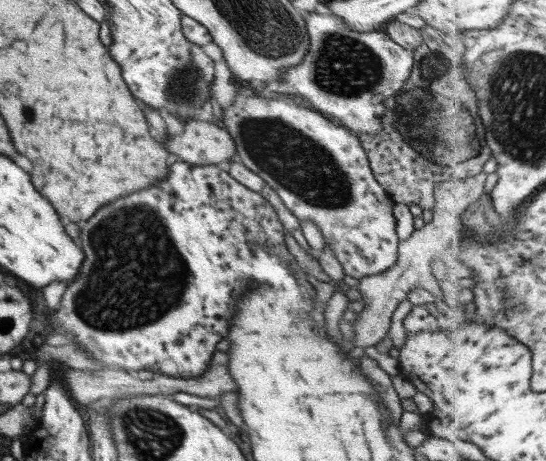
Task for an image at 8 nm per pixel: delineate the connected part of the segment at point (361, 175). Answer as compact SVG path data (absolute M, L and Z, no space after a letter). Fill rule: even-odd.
M238 84L232 104L221 109L220 124L233 140L238 162L257 174L299 222L316 224L344 274L359 279L384 272L395 263L399 241L394 228L396 220L392 215L394 202L374 178L357 135L308 108L266 100L258 94L246 96L240 92Z

